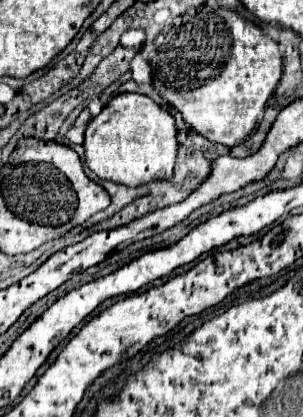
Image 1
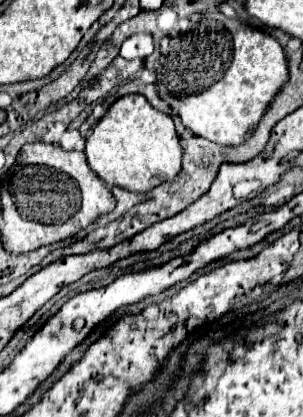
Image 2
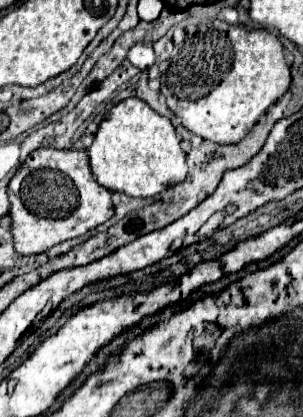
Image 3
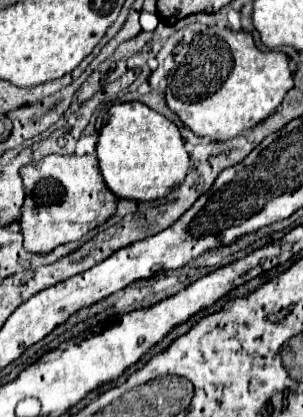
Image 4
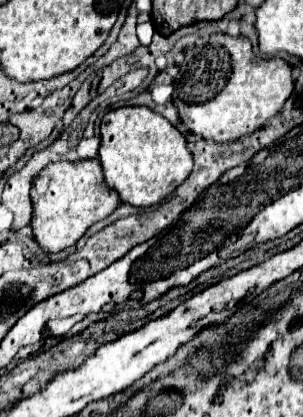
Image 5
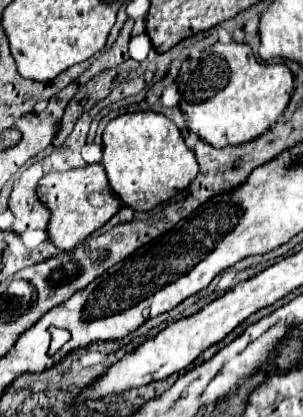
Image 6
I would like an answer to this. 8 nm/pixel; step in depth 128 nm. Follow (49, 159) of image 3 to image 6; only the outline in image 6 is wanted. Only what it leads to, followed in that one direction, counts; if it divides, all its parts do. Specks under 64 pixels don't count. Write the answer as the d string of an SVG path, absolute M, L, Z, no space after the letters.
M88 164L84 168L66 172L52 172L40 180L38 196L52 210L48 236L50 242L56 244L60 250L72 250L92 232L102 228L122 208L120 198L116 196L116 192L112 192L108 184L102 164Z

